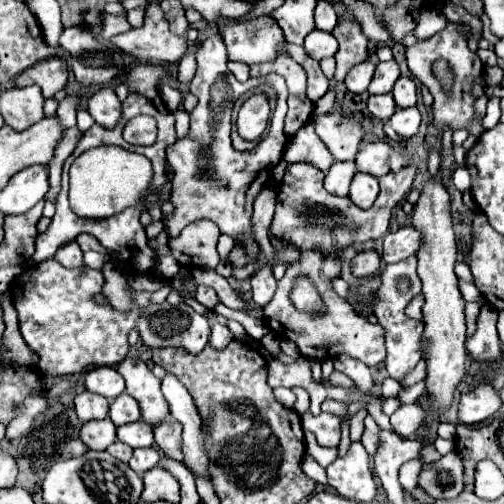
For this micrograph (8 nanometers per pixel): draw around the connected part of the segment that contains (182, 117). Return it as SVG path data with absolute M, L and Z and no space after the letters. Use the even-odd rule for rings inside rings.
M178 108L172 112L174 118L176 118L176 132L178 132L178 138L184 138L188 134L188 120L190 120L190 114L184 110L184 108Z

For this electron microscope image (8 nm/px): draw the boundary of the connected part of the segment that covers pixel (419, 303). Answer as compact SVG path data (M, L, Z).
M418 294L418 296L410 302L410 306L406 308L406 314L408 314L410 318L422 320L422 306L424 306L424 296L422 296L422 294Z

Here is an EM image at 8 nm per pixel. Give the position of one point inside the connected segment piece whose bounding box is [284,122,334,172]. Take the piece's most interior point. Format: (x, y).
(305, 147)

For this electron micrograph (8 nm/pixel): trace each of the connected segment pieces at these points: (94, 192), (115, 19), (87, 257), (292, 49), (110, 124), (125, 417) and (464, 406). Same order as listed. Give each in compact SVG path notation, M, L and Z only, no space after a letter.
M98 146L78 156L70 166L70 206L84 218L108 218L132 206L144 192L152 178L152 164L148 158L128 152L120 146Z
M106 14L106 22L104 22L102 36L104 36L106 40L110 40L110 38L114 38L114 36L118 36L118 34L128 32L130 28L132 28L132 26L128 24L126 16L110 16L110 14Z
M94 251L85 252L83 258L86 266L93 269L101 270L105 263L105 258L103 255Z
M286 44L286 48L292 54L292 58L296 58L298 64L306 70L306 74L308 74L308 98L312 102L316 102L328 90L328 80L324 78L322 70L320 70L320 64L316 60L312 60L302 46L294 46L294 44L290 46L290 44Z
M100 88L88 98L88 112L102 128L114 128L122 116L122 104L112 88Z
M122 392L120 396L116 396L110 402L110 420L116 426L140 420L140 408L138 408L136 400L132 400L132 396L128 396L126 392Z
M480 382L472 392L462 394L458 404L458 420L462 424L478 424L490 418L500 406L502 400L498 390L490 382Z

